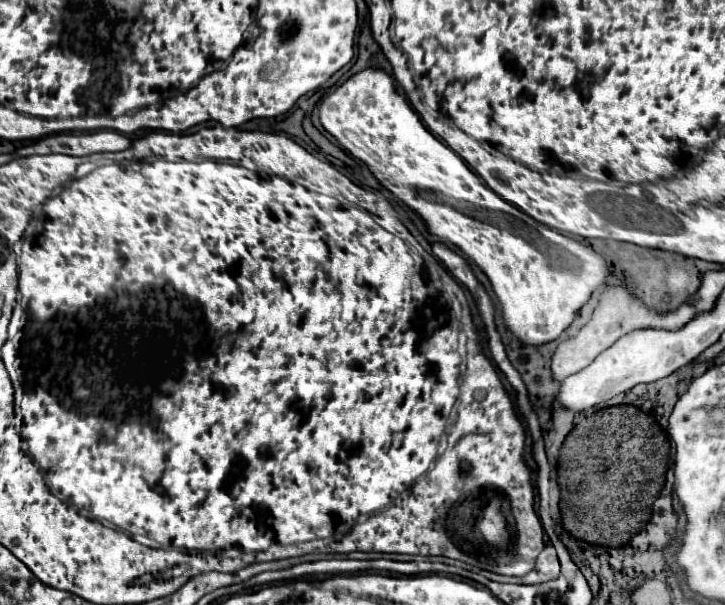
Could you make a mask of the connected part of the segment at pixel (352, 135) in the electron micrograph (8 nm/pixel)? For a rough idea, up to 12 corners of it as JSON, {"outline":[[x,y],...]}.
{"outline":[[384,69],[318,115],[544,345],[606,259],[488,189]]}

